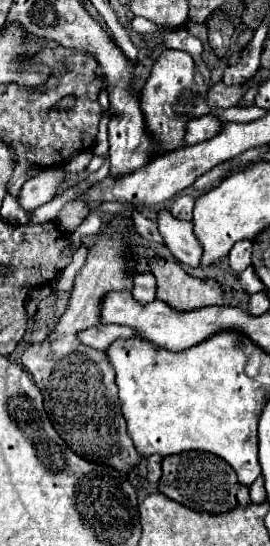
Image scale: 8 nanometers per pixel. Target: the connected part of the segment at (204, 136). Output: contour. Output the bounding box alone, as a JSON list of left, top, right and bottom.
[186,114,224,146]

